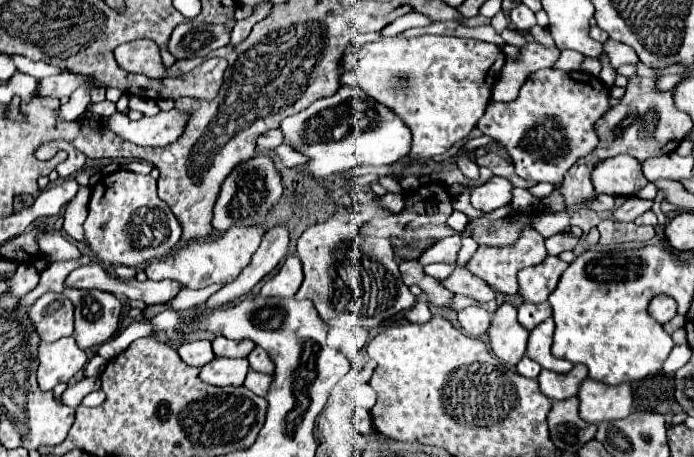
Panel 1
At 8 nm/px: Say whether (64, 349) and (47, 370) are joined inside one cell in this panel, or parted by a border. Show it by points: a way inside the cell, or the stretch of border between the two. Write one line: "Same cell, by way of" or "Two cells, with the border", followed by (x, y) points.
Same cell, by way of (56, 359)

